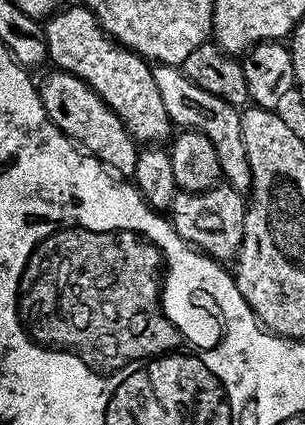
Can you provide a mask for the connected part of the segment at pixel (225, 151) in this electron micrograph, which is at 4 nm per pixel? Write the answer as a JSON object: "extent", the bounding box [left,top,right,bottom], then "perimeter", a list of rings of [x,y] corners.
{"extent":[154,67,250,192],"perimeter":[[[154,67],[156,86],[160,89],[160,97],[164,97],[164,109],[168,109],[171,124],[178,129],[189,129],[204,133],[219,158],[222,179],[238,192],[245,192],[250,185],[250,166],[248,153],[244,149],[242,136],[242,116],[239,108],[228,101],[208,93],[208,89],[200,89],[178,67]]]}

